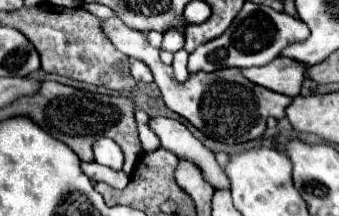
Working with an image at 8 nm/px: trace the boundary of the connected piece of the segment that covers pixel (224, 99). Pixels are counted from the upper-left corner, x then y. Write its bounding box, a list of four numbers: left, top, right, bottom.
[101,17,291,145]

